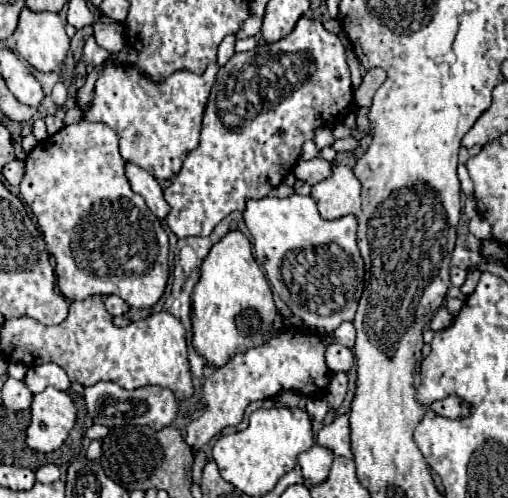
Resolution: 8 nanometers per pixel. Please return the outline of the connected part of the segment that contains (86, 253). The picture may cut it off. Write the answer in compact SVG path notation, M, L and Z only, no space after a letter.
M80 121L40 141L26 157L26 173L20 183L22 199L38 219L44 241L56 259L58 289L70 301L90 295L118 295L130 309L154 307L168 285L168 235L162 223L134 193L124 177L124 159L118 153L118 135L106 123Z

